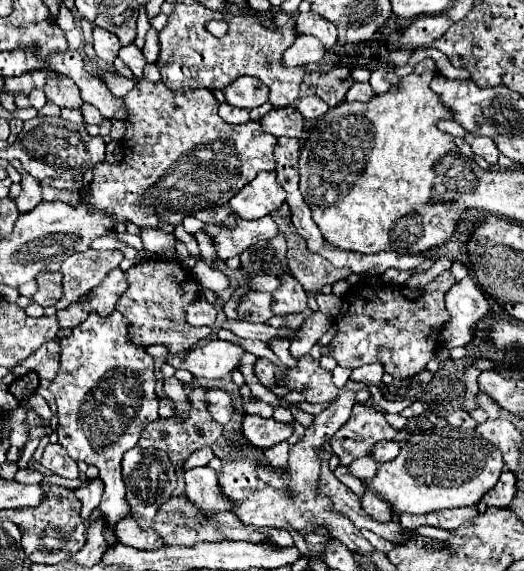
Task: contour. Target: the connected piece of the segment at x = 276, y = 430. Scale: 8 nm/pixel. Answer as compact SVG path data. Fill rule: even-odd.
M246 415L242 431L252 445L268 449L282 441L288 441L294 433L294 427L290 423L280 423L274 417L264 419L260 415Z

